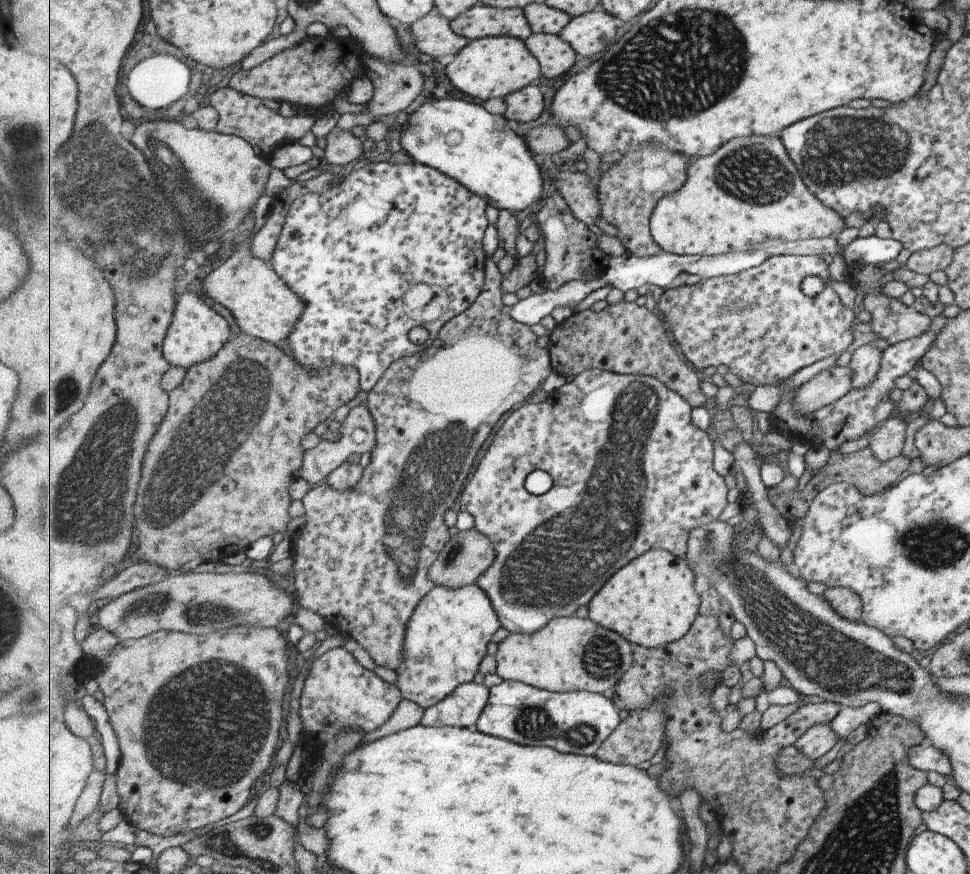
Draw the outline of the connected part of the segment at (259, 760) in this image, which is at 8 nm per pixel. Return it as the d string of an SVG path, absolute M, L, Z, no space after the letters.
M235 626L210 635L183 634L178 632L157 632L140 639L120 641L117 648L101 660L101 670L95 678L104 695L104 705L109 711L113 730L116 732L121 748L120 765L117 769L118 795L125 820L133 827L144 829L161 836L173 836L219 820L229 818L239 812L249 802L255 782L260 780L273 765L273 756L279 744L279 732L285 726L287 710L283 709L287 686L292 684L289 678L289 642L278 629L247 628Z

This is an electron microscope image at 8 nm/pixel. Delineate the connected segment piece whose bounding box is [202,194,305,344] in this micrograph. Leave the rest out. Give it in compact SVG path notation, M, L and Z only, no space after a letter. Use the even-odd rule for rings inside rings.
M267 194L261 195L255 210L253 234L238 249L234 249L233 254L224 263L214 270L210 269L207 280L202 282L202 290L205 296L211 296L211 300L223 304L230 310L241 332L277 344L283 340L287 341L291 336L293 326L299 322L305 310L305 302L293 292L290 286L287 286L287 281L279 276L271 264L251 254L251 242L267 222L273 197Z

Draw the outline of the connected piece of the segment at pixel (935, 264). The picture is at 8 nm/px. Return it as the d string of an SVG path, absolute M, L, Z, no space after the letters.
M934 246L930 249L912 252L907 259L905 266L915 274L929 276L935 270L944 270L952 261L954 248L950 246Z

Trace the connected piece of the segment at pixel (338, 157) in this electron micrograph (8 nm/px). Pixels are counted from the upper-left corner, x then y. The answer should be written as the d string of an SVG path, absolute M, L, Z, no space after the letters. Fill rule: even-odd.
M335 127L327 140L324 157L331 164L351 164L355 163L357 158L366 156L363 152L363 142L354 136L349 128Z

